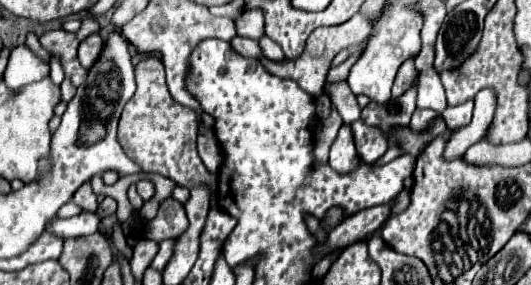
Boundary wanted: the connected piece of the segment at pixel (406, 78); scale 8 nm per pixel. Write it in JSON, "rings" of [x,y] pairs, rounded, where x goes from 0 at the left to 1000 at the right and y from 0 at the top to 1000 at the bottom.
{"rings":[[[783,196],[761,211],[761,225],[750,239],[750,260],[742,274],[742,302],[738,302],[738,344],[750,344],[757,323],[765,323],[765,309],[776,295],[780,267],[783,267],[783,239],[780,239],[780,211]]]}

